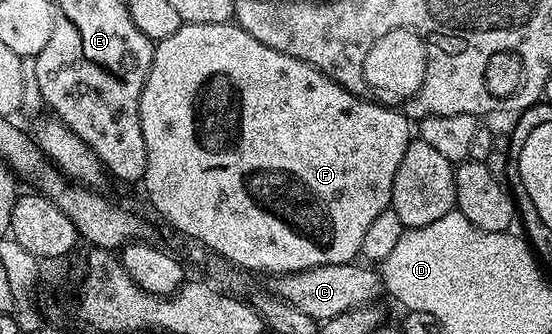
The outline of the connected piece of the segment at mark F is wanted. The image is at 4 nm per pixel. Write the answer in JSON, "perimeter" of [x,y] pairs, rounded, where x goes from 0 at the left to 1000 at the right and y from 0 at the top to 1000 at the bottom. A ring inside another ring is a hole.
{"perimeter":[[[420,63],[399,66],[397,72],[353,72],[351,66],[332,72],[315,102],[290,117],[277,144],[277,189],[270,207],[270,225],[263,243],[263,260],[255,278],[255,392],[259,395],[259,419],[266,443],[266,515],[259,536],[259,560],[270,578],[270,605],[322,689],[328,701],[337,701],[337,716],[364,725],[377,749],[389,751],[397,769],[408,775],[409,784],[424,799],[435,802],[444,814],[460,814],[467,808],[473,820],[495,820],[493,826],[507,826],[513,820],[533,820],[543,808],[562,808],[563,802],[578,802],[592,790],[621,790],[623,784],[641,781],[652,763],[654,734],[658,731],[658,707],[665,698],[665,683],[672,683],[674,662],[679,647],[687,647],[687,635],[707,626],[708,617],[708,563],[716,539],[716,515],[723,515],[723,491],[730,482],[730,455],[737,455],[745,422],[741,404],[743,356],[725,341],[721,329],[708,326],[707,317],[690,317],[685,305],[668,305],[661,293],[654,293],[647,281],[639,281],[625,266],[612,246],[607,246],[572,210],[569,198],[556,192],[545,180],[534,180],[531,168],[520,168],[513,156],[498,156],[498,144],[484,144],[484,132],[476,132],[469,120],[462,120],[462,108],[449,102],[442,84],[424,72]]]}

